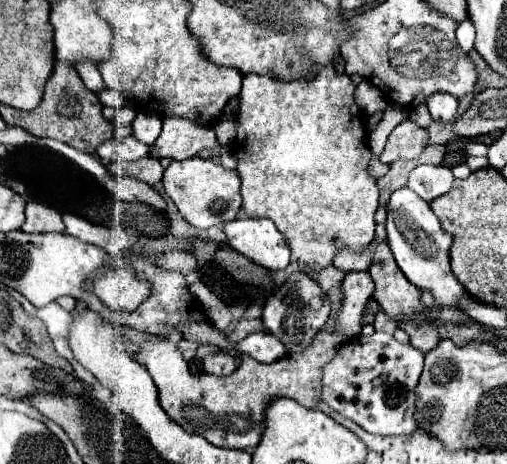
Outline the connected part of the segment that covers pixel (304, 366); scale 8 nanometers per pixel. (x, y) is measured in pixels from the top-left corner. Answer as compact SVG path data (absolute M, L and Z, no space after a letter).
M319 332L313 342L303 350L289 354L273 364L261 364L249 354L241 354L241 366L231 376L215 376L208 373L193 375L179 346L171 340L143 342L139 344L133 360L147 368L157 390L159 404L167 416L183 426L189 434L199 434L207 442L221 448L255 448L261 442L265 430L267 404L273 398L291 398L307 408L317 408L321 402L321 374L323 366L333 360L337 350L347 342L347 336Z

